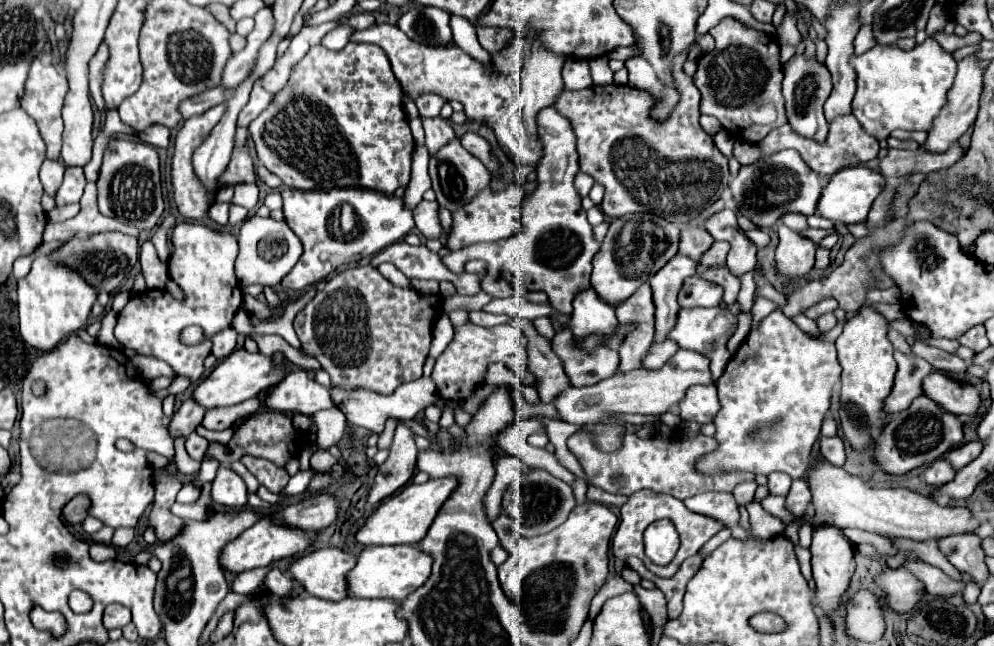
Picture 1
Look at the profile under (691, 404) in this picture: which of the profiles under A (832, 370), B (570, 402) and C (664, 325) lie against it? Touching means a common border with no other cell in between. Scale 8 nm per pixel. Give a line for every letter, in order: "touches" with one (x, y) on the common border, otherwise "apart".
A: touches (719, 401)
B: touches (691, 387)
C: apart

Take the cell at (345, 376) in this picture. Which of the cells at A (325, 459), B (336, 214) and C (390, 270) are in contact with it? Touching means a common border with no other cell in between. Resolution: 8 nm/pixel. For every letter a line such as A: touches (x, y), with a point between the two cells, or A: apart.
A: apart
B: touches (342, 268)
C: touches (391, 281)

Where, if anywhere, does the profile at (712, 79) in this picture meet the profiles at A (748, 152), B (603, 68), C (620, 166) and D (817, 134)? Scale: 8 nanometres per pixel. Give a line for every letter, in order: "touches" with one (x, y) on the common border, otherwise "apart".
A: touches (748, 142)
B: apart
C: touches (699, 94)
D: touches (783, 95)

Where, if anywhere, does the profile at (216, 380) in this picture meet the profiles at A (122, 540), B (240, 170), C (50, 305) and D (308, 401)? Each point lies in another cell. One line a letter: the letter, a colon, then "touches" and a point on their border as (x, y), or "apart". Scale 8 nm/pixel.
A: apart
B: apart
C: apart
D: touches (279, 383)

